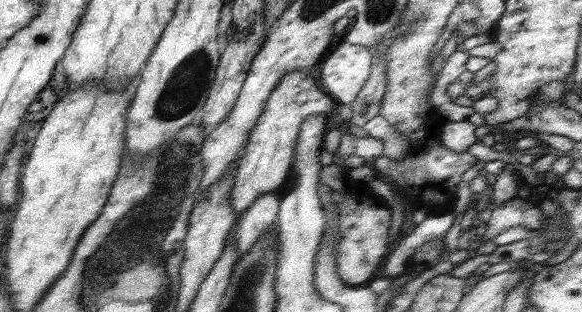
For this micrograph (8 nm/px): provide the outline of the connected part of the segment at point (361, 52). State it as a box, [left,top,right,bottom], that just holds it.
[320,41,373,104]

